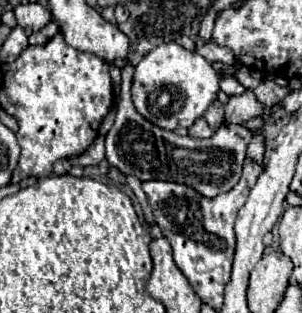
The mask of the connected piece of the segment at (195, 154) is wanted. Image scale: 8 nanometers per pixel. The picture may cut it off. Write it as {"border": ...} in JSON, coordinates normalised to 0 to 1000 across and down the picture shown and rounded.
{"border":[[[417,198],[404,211],[404,275],[384,383],[351,428],[351,511],[404,556],[437,556],[457,575],[603,581],[636,594],[682,633],[709,633],[748,607],[768,607],[801,556],[815,466],[828,454],[828,415],[781,396],[735,396],[715,415],[709,441],[642,447],[623,435],[589,435],[563,415],[497,403],[497,390],[483,390],[430,326],[437,236],[444,211]]]}

